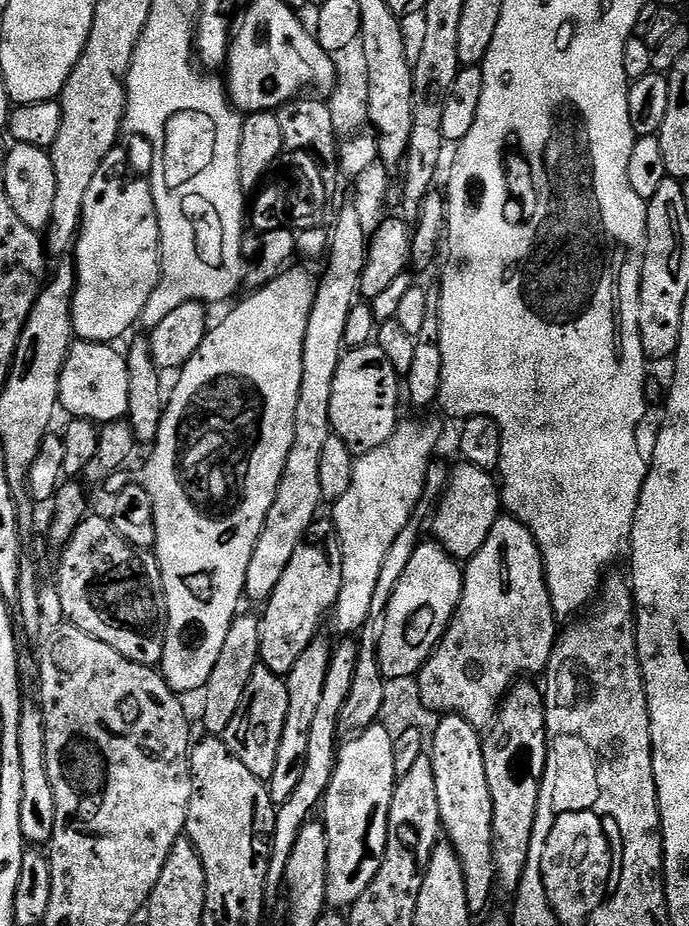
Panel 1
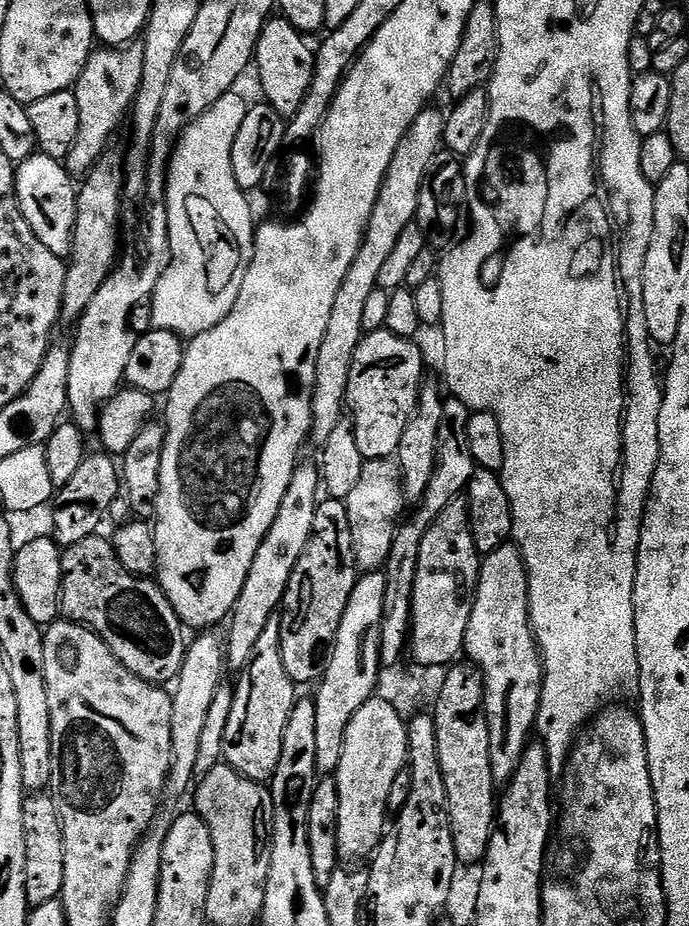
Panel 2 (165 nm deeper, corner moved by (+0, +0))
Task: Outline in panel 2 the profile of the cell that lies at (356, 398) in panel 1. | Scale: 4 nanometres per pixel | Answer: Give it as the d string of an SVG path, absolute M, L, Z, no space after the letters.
M387 330L369 332L352 355L346 408L349 413L352 411L350 423L365 461L395 457L402 442L402 430L410 422L426 380L424 356L416 342Z

